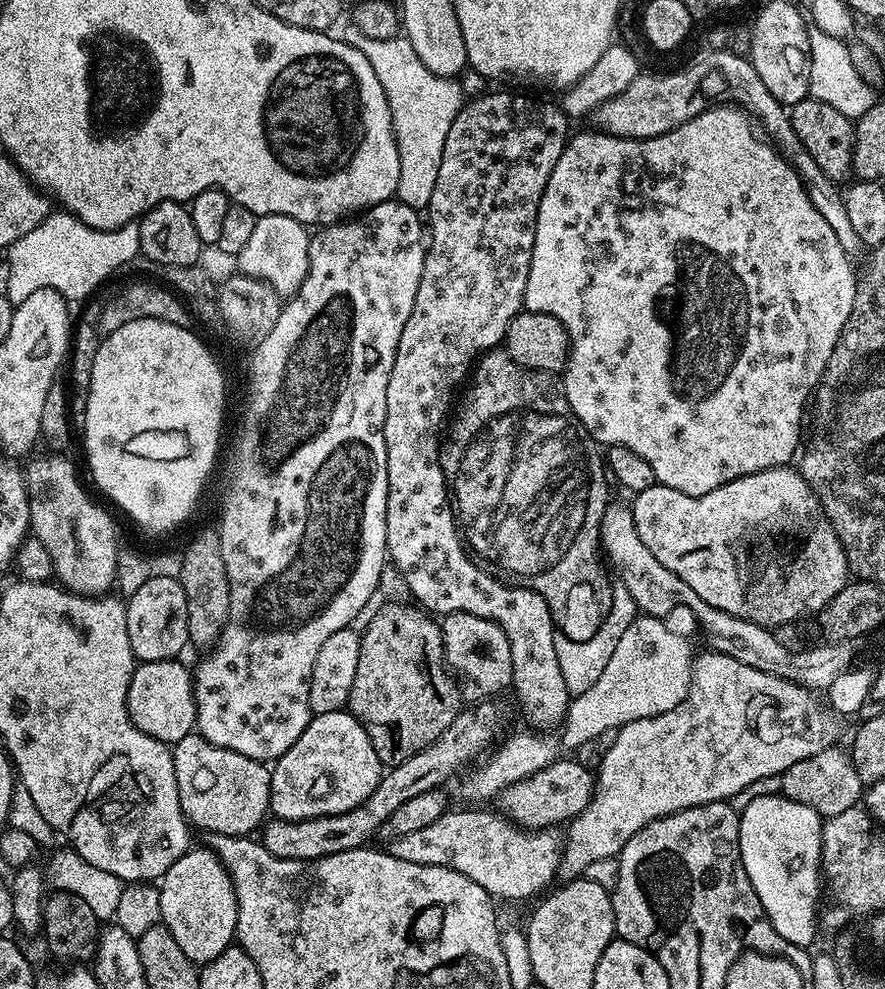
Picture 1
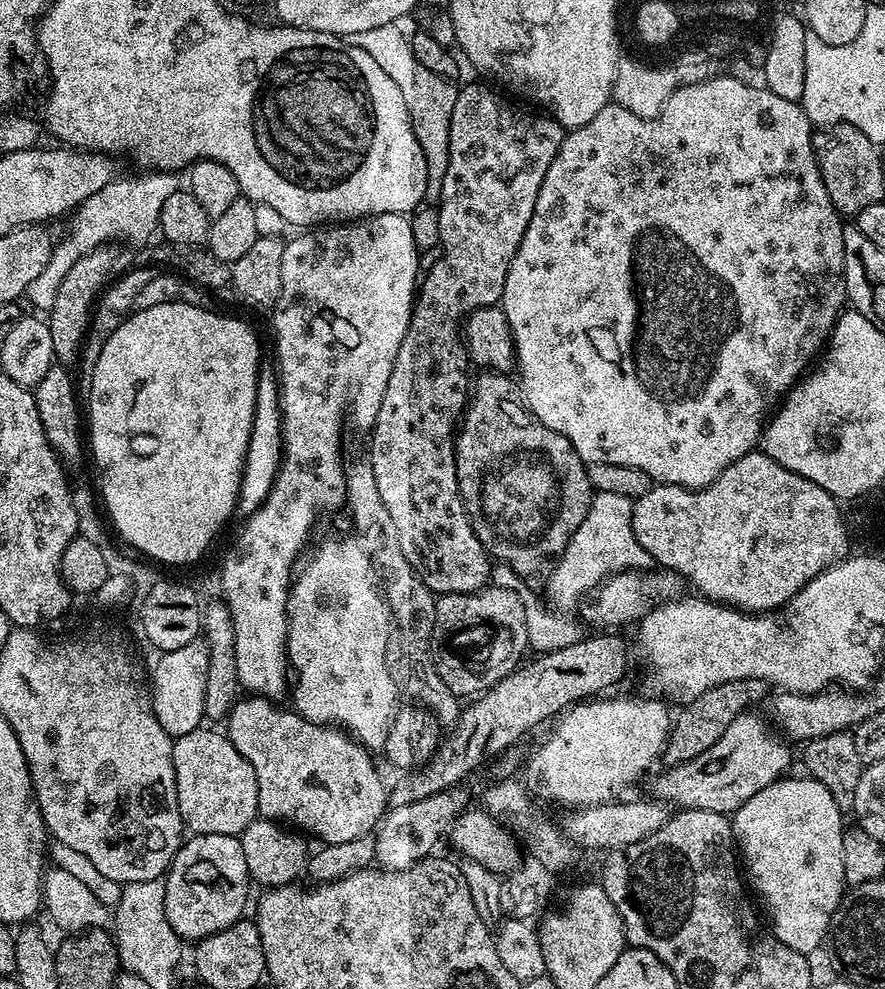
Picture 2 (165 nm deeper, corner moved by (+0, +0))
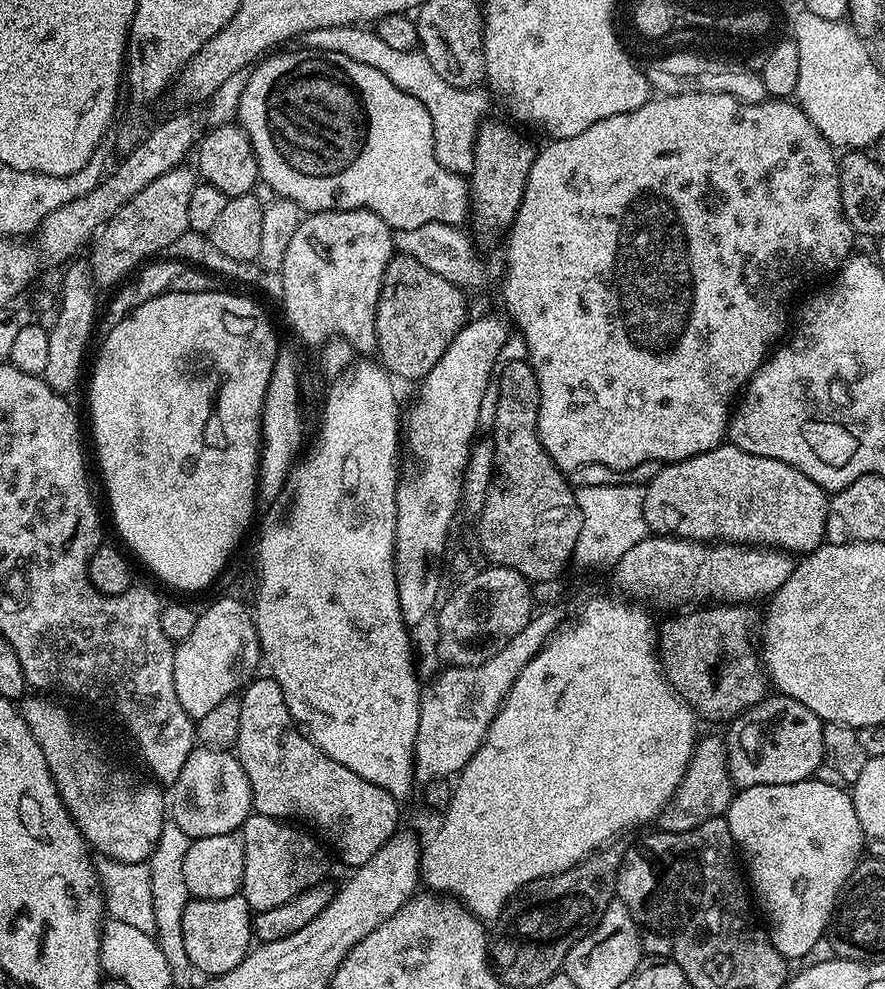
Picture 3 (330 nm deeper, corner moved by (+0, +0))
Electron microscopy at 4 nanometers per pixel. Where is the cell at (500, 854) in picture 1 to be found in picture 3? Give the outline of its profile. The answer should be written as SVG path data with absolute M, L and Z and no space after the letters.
M699 737L692 761L688 763L682 782L676 787L672 800L664 807L658 817L658 828L661 832L685 832L710 822L710 818L724 816L728 811L734 795L734 785L728 773L728 745L725 737Z

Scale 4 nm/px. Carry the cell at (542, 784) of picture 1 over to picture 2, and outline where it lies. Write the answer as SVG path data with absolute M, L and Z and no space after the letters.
M756 710L744 711L726 726L726 732L705 753L685 764L661 770L652 780L651 795L669 806L677 804L675 807L680 810L697 808L735 814L758 790L766 790L766 786L781 779L794 759L793 745L765 720Z

